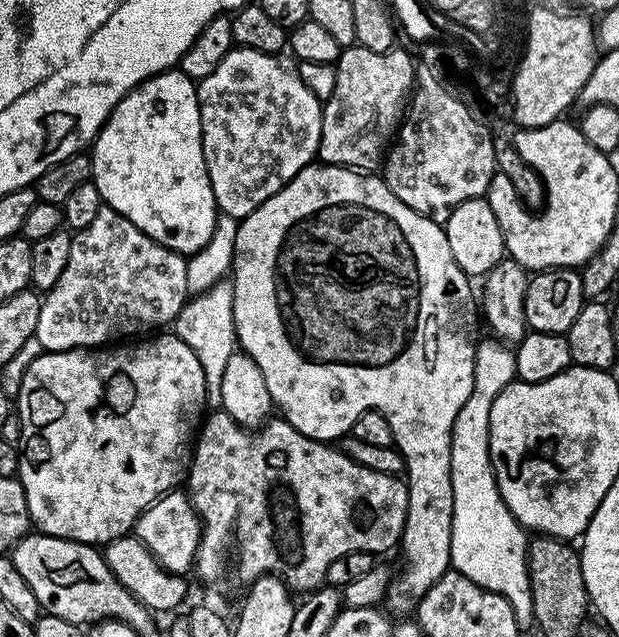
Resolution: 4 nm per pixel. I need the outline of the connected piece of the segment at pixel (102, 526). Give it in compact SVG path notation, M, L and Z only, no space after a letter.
M160 332L147 340L136 340L131 344L116 344L111 348L42 352L34 360L34 364L26 368L26 376L22 376L18 401L20 401L18 413L22 424L18 443L20 451L18 477L26 492L31 525L39 533L49 534L51 538L65 538L71 542L84 542L88 546L100 548L114 540L131 535L140 514L146 512L146 508L150 508L157 498L170 490L177 489L185 481L192 461L194 435L199 431L206 414L208 393L206 376L202 376L202 364L198 364L198 356L194 356L194 352L190 352L188 345L181 338L177 338L175 333Z

